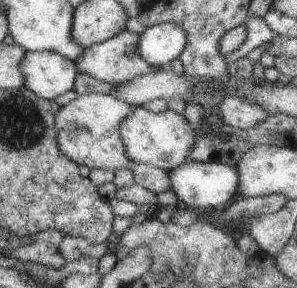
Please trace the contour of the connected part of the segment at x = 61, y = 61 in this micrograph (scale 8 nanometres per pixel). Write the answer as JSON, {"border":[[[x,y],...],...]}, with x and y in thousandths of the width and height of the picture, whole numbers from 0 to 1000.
{"border":[[[91,181],[77,198],[71,247],[84,267],[81,302],[152,347],[246,313],[263,247],[253,215],[182,181]]]}

